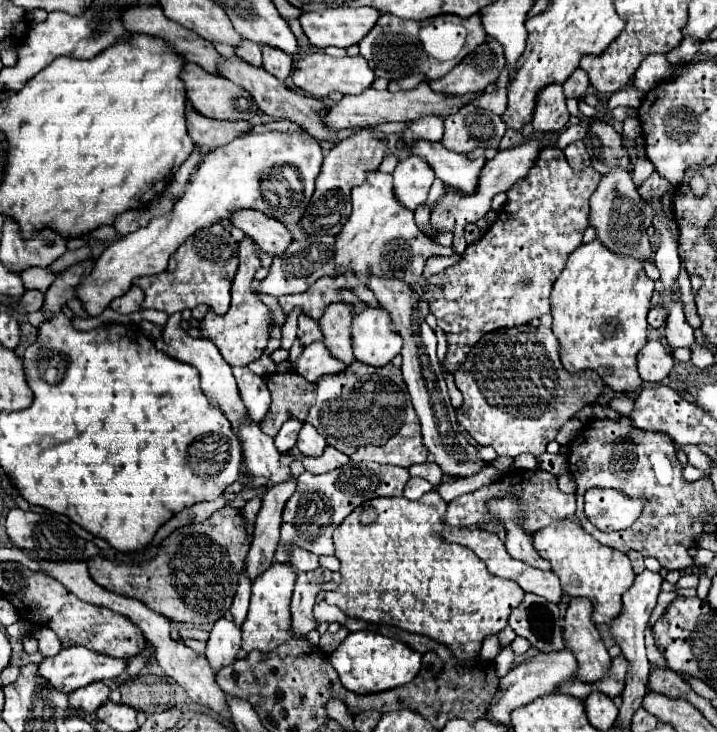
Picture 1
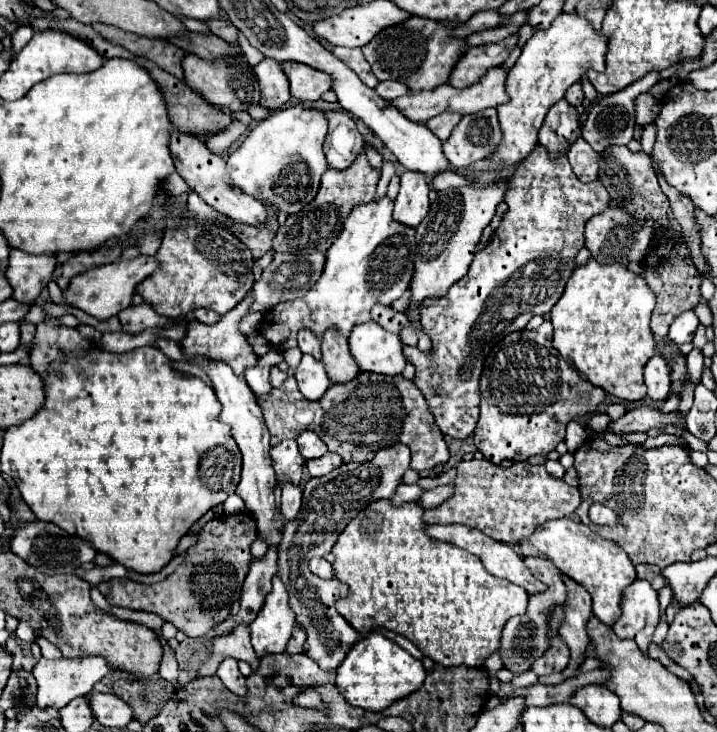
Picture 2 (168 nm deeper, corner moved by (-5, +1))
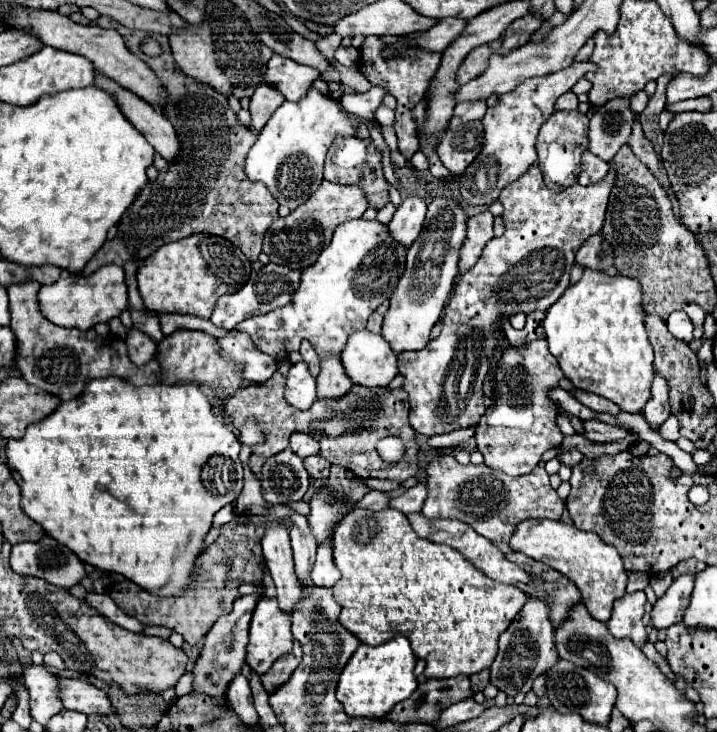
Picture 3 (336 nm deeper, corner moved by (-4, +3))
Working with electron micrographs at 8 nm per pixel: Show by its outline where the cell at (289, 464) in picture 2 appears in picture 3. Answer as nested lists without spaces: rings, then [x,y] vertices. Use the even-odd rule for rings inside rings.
[[[290,449],[266,459],[260,479],[262,495],[268,503],[300,501],[310,487],[310,477],[302,465],[302,459]]]

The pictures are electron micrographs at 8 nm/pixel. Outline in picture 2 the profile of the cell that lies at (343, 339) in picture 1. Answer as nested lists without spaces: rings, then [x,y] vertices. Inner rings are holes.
[[[327,329],[321,339],[321,351],[331,383],[351,381],[359,373],[359,367],[349,351],[349,341],[343,333],[339,333],[339,329]]]

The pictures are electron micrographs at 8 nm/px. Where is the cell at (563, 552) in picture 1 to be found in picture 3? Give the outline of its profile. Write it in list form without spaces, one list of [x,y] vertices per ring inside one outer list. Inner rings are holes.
[[[526,519],[516,527],[510,539],[510,549],[526,553],[528,557],[542,561],[552,569],[560,571],[564,577],[568,577],[580,589],[582,601],[596,621],[606,623],[612,613],[612,603],[626,593],[628,573],[622,565],[618,551],[602,543],[598,535],[580,531],[574,525],[566,525],[562,521]]]

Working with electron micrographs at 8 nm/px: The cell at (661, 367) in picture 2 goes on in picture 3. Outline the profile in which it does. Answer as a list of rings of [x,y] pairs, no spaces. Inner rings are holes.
[[[656,373],[652,383],[652,399],[644,407],[644,417],[652,429],[658,429],[670,415],[670,403],[668,403],[668,385],[666,379]]]

